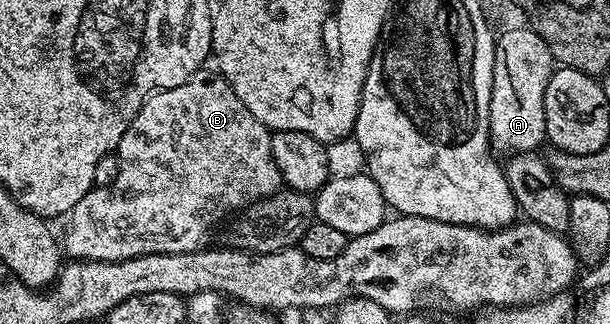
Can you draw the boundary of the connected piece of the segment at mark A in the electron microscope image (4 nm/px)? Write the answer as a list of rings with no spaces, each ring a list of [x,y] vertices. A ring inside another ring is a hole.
[[[532,26],[513,27],[498,34],[493,48],[493,84],[491,85],[491,105],[489,106],[489,142],[494,152],[516,153],[537,151],[545,137],[545,94],[549,78],[553,76],[555,60],[551,49]]]

